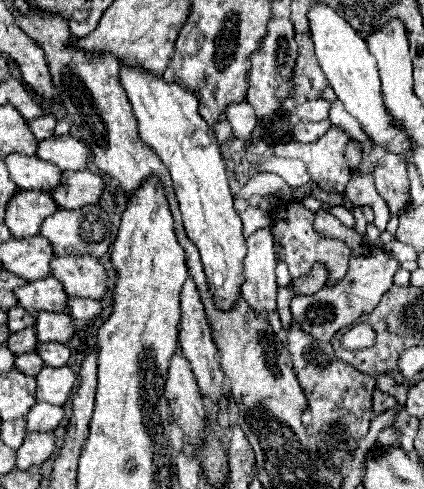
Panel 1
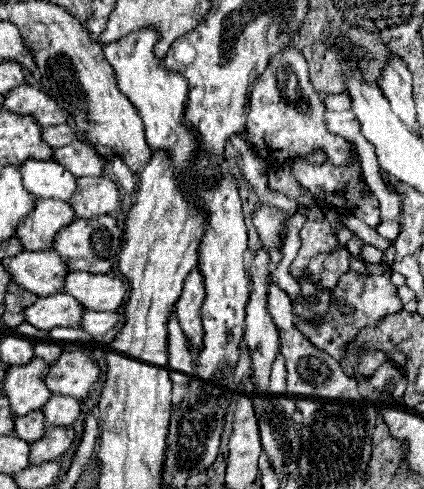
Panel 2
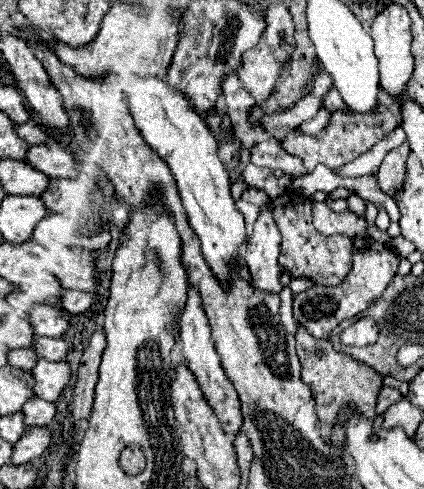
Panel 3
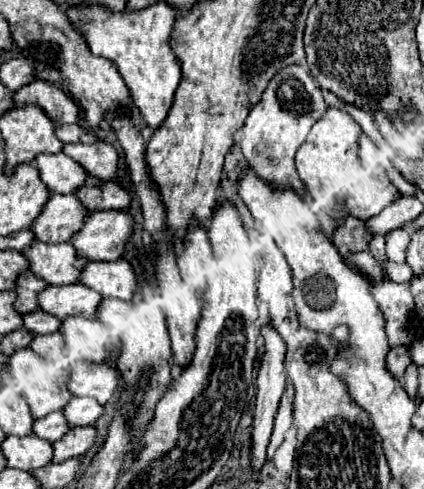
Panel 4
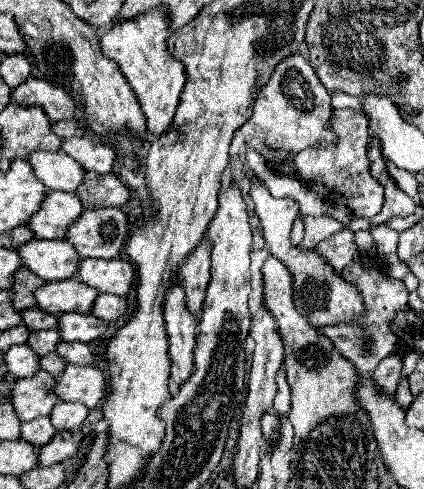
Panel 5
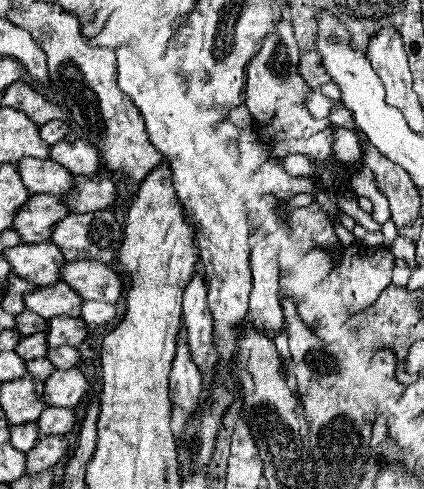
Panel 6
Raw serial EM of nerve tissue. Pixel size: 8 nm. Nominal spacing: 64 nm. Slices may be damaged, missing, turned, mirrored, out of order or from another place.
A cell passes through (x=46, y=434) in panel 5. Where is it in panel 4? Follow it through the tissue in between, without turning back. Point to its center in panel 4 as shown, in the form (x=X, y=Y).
(x=55, y=426)

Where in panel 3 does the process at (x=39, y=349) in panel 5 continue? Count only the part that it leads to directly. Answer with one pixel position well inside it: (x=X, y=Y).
(x=14, y=336)

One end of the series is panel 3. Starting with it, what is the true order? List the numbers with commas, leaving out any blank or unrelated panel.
3, 1, 6, 2, 5, 4

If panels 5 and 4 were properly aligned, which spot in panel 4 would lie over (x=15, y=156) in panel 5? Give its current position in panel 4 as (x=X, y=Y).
(x=10, y=159)

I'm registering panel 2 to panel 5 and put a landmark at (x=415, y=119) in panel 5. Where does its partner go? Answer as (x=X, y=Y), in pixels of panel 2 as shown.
(x=414, y=125)

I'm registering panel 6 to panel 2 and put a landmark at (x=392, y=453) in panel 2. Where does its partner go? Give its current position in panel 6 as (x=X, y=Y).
(x=393, y=471)

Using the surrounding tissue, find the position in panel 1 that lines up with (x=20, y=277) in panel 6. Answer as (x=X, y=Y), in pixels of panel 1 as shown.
(x=16, y=273)

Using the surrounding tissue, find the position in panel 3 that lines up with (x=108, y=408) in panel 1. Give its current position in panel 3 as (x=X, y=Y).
(x=111, y=402)

